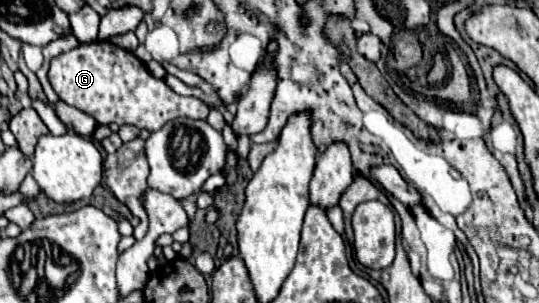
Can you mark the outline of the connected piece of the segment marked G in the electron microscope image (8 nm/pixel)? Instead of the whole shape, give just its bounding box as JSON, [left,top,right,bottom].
[48,40,226,132]

